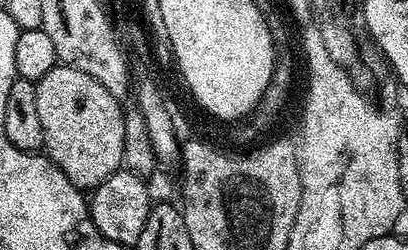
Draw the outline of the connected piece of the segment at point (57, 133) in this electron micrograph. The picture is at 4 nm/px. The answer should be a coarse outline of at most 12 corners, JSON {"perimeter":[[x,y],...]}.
{"perimeter":[[57,64],[35,83],[43,150],[79,190],[123,166],[125,110]]}

